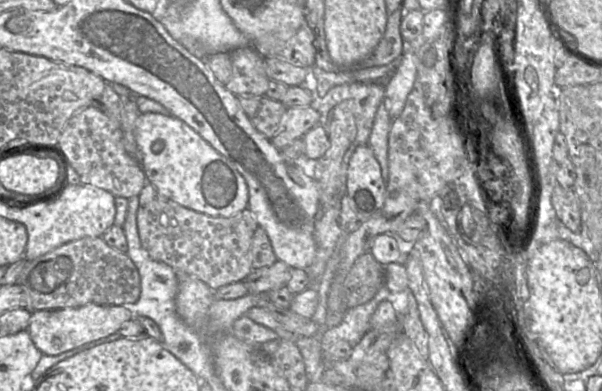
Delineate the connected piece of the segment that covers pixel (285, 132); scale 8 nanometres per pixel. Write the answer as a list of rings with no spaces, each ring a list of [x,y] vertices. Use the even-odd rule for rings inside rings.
[[[316,105],[287,108],[278,132],[270,139],[279,150],[302,138],[311,128],[319,124],[320,114]]]

